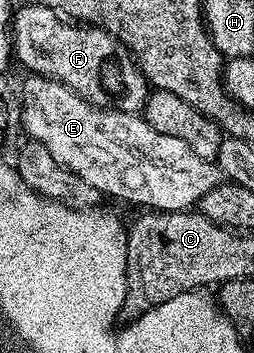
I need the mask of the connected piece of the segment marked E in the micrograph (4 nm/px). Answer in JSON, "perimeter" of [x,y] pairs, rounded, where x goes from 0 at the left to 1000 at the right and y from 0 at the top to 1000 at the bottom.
{"perimeter":[[[150,212],[110,221],[91,241],[91,354],[106,363],[102,385],[161,405],[209,439],[209,450],[224,450],[224,462],[335,507],[350,530],[382,530],[409,561],[520,569],[594,598],[717,603],[780,584],[791,561],[866,521],[870,493],[846,456],[811,456],[791,450],[791,439],[760,439],[760,428],[744,428],[713,394],[681,394],[681,382],[634,382],[634,371],[602,371],[602,360],[587,360],[579,340],[547,320],[402,309],[232,229]]]}

